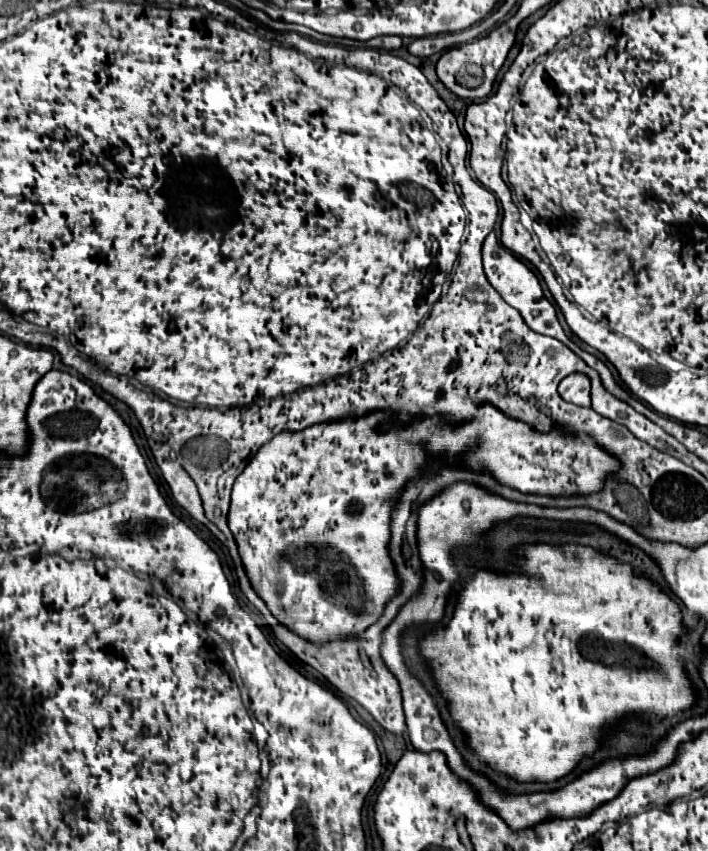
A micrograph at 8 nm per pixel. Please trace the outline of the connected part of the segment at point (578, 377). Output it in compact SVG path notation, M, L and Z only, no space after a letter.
M574 372L566 376L560 382L558 392L568 402L574 402L578 406L590 406L590 378L586 374Z

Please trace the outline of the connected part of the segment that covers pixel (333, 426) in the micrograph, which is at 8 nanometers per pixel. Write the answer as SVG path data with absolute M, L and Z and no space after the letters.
M482 402L478 404L476 408L476 416L472 420L466 420L466 422L460 422L460 424L450 424L444 416L436 414L434 418L412 418L408 424L392 424L390 428L382 430L382 424L388 424L390 422L390 410L374 410L374 412L368 412L364 416L346 416L342 420L332 420L332 422L320 422L316 426L308 426L304 430L298 430L298 432L280 432L272 438L272 442L266 442L256 454L254 458L248 462L248 466L244 468L244 472L236 478L234 482L234 488L232 488L232 496L230 496L230 512L228 512L228 526L234 534L234 540L238 544L238 552L240 552L240 558L242 558L242 564L244 564L244 570L250 578L250 584L252 588L256 590L256 594L266 602L268 610L272 612L272 616L288 626L290 630L294 630L298 636L310 640L310 642L336 642L336 640L346 640L348 636L356 636L360 632L366 630L366 626L372 626L380 614L384 614L384 608L386 604L400 592L400 576L396 572L396 566L390 558L390 536L392 536L392 530L390 530L390 522L392 522L392 510L394 510L394 504L400 502L402 498L402 492L404 488L408 486L408 482L412 480L420 480L420 478L430 478L434 476L432 472L432 464L440 462L440 464L446 464L446 466L458 466L458 468L466 468L470 472L476 472L476 474L482 474L482 472L490 472L500 484L504 486L510 486L514 490L520 492L530 488L530 480L536 480L536 462L530 462L528 458L522 458L522 454L540 454L540 460L544 460L544 466L548 468L550 466L550 496L576 496L576 494L596 494L604 488L606 484L606 478L612 474L612 472L618 472L622 468L622 462L612 456L610 452L606 452L602 446L598 446L598 442L594 442L594 438L588 438L586 434L578 434L578 432L560 432L558 428L554 428L552 432L538 432L534 430L532 424L528 422L520 422L516 418L510 418L508 414L504 414L502 410L498 410L494 404L490 402Z

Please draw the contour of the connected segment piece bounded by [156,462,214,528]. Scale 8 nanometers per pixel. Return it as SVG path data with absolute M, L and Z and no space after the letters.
M156 462L162 472L163 478L170 487L172 496L186 512L199 523L214 526L205 516L198 486L190 478L186 470L175 462Z

